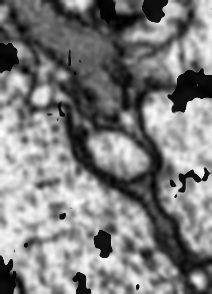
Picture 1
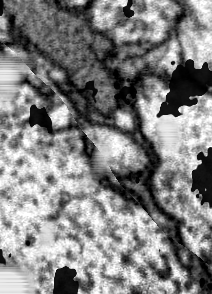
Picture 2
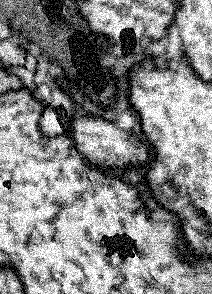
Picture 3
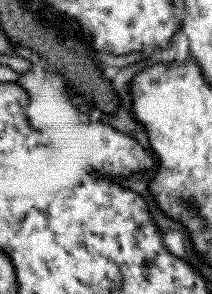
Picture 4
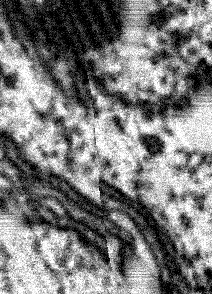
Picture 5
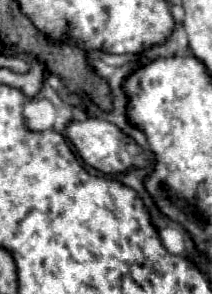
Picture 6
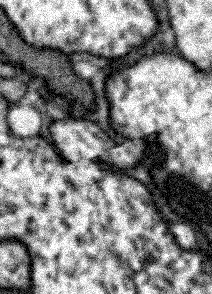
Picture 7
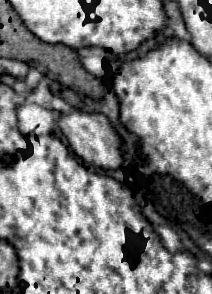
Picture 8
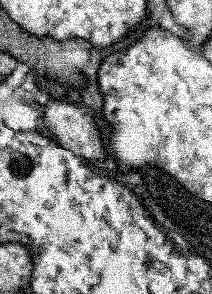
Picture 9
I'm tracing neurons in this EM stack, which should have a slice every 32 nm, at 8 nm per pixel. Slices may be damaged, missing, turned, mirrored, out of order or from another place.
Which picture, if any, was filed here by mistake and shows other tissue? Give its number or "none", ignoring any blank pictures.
5

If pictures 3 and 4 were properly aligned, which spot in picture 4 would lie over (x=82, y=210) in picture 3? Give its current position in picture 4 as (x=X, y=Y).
(x=74, y=199)

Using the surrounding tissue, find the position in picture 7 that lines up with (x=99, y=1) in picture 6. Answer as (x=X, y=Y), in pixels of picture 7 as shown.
(x=86, y=5)

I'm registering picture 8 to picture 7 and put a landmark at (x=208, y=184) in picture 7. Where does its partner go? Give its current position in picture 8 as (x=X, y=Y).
(x=195, y=188)

